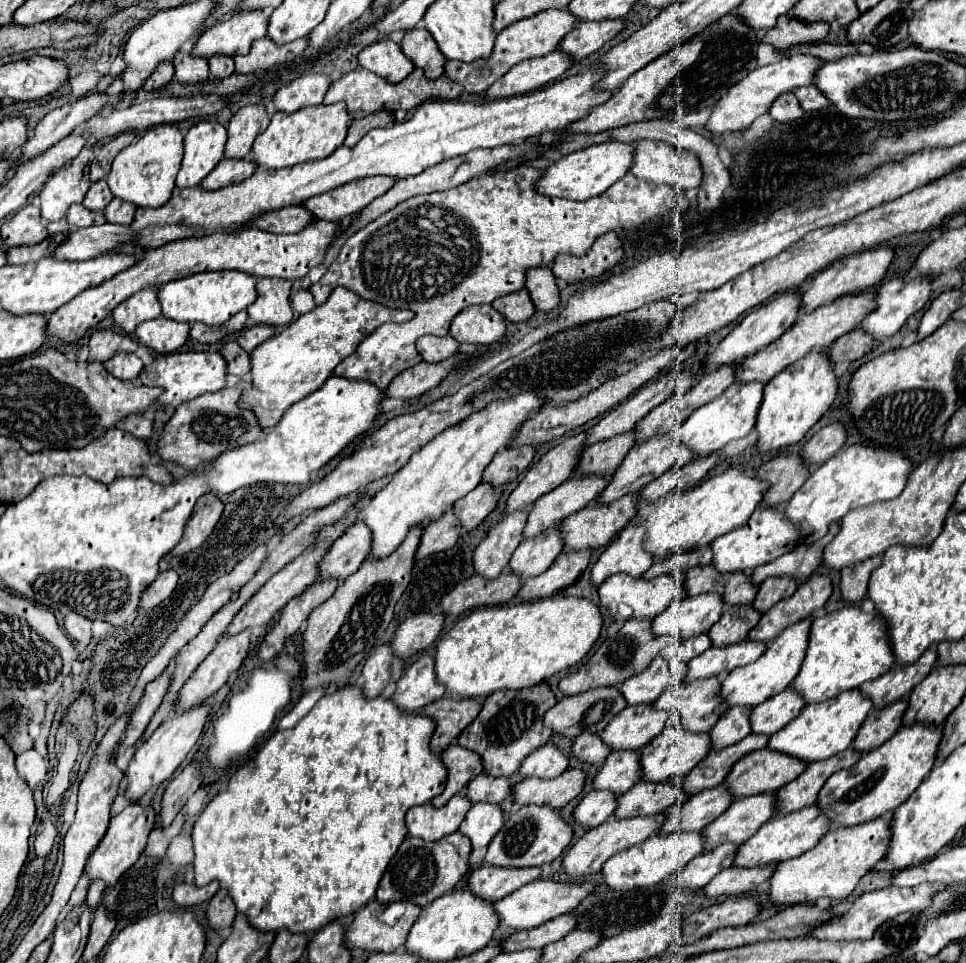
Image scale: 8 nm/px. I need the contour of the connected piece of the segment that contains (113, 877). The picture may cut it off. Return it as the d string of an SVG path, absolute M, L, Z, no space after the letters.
M130 802L118 816L114 816L106 836L102 838L98 848L92 852L92 858L88 858L88 862L86 862L86 874L90 876L90 880L102 878L108 886L114 886L118 882L118 878L144 852L146 840L148 840L148 834L152 832L152 828L154 828L154 822L156 822L156 812L154 812L152 804L142 806L140 802Z

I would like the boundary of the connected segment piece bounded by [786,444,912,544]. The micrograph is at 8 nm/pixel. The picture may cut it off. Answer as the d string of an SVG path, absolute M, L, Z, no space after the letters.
M866 444L846 446L838 450L830 460L812 470L812 476L786 506L786 516L802 528L804 542L812 544L828 532L828 526L832 522L842 520L850 510L896 498L904 490L910 470L912 462L898 452Z

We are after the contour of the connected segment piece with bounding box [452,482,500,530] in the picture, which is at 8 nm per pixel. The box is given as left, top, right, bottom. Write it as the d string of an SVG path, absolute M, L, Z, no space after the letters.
M480 482L464 498L456 500L452 510L460 518L462 526L466 530L472 530L498 506L498 500L500 500L500 490L488 482Z

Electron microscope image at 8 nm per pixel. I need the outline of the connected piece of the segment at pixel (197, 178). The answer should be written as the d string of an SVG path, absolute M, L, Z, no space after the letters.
M216 120L194 124L184 138L184 160L176 178L178 188L200 184L224 156L228 132Z

